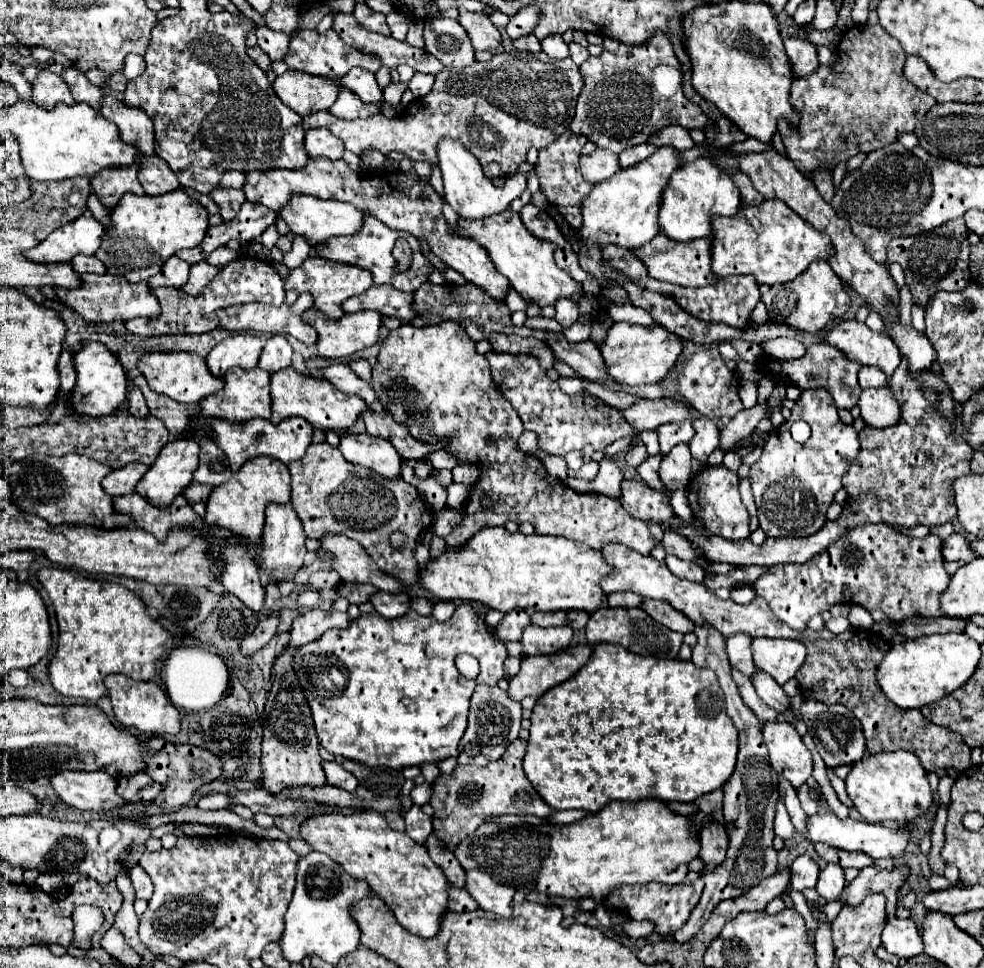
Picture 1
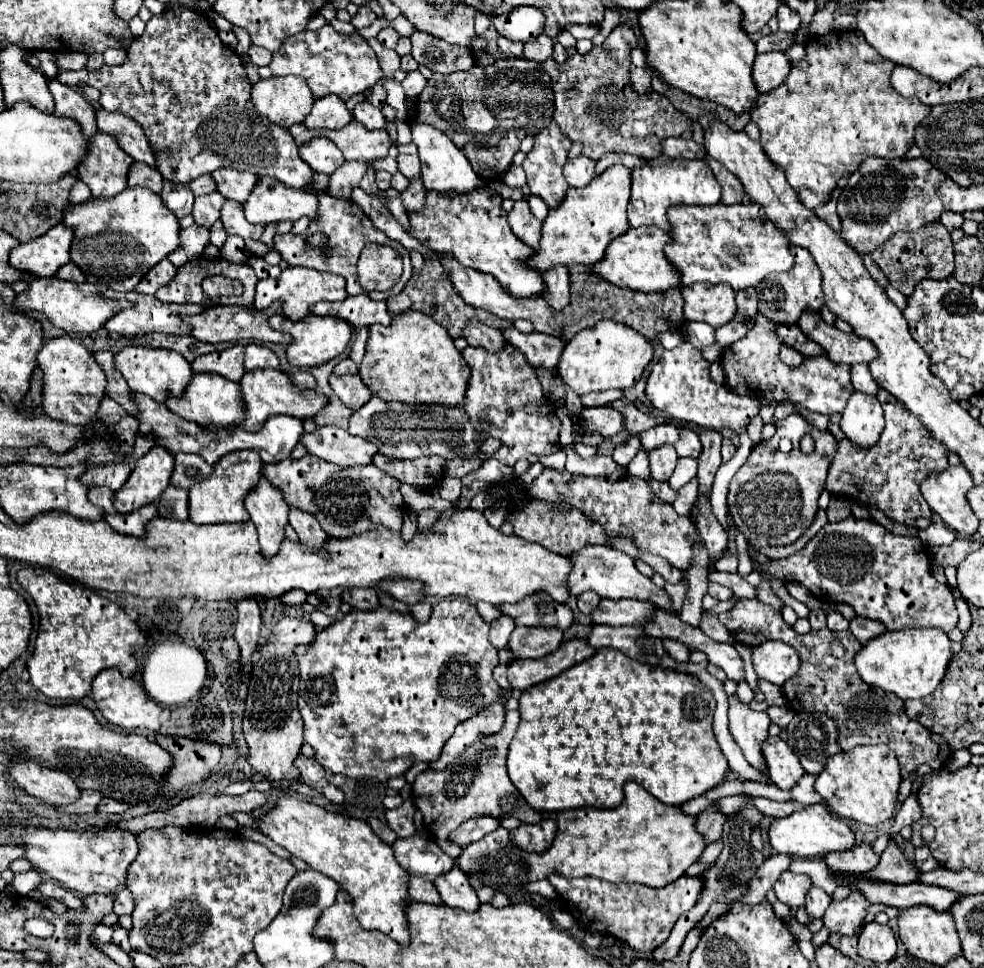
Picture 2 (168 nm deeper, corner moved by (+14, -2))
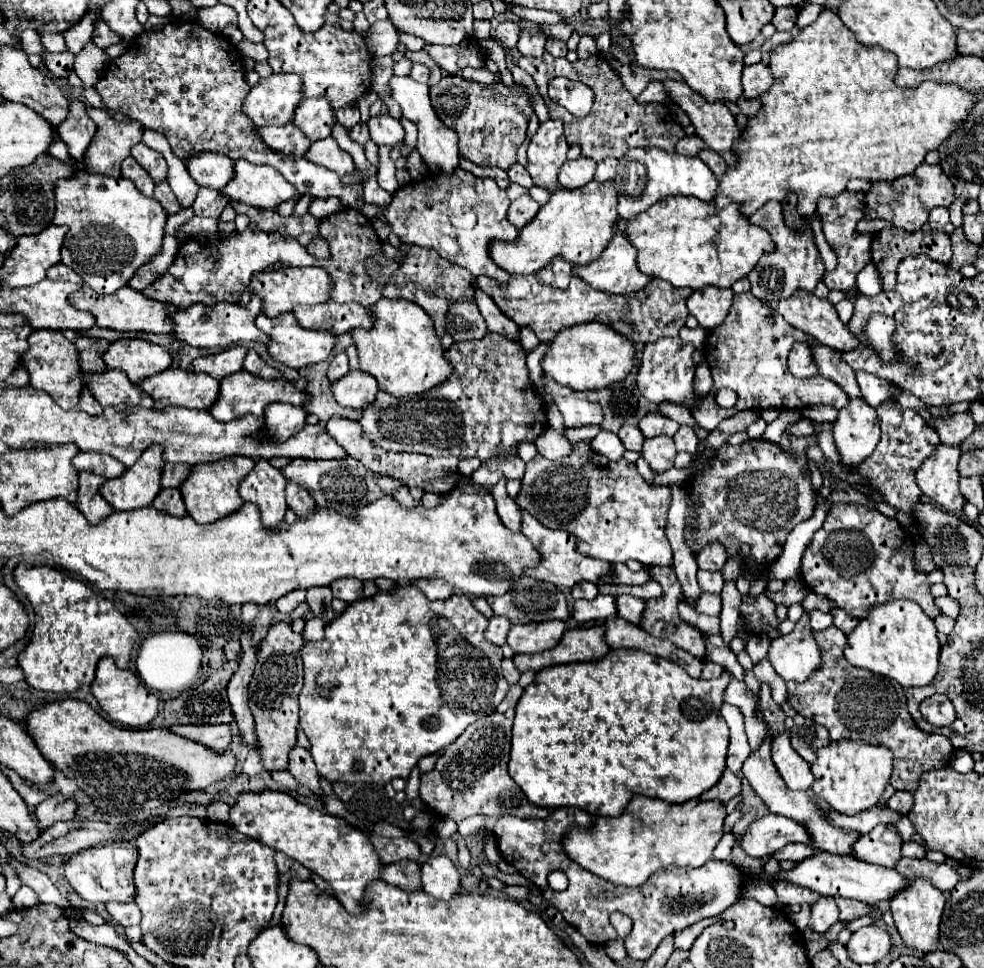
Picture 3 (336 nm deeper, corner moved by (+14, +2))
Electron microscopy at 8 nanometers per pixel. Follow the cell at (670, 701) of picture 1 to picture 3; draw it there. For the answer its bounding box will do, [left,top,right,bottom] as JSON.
[509,649,731,817]

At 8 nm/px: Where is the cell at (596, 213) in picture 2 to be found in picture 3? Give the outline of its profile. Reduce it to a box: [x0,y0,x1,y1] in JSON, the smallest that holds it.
[491,181,619,275]

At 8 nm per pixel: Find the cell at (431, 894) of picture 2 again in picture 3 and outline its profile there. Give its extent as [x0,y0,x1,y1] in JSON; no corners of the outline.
[381,861,421,893]

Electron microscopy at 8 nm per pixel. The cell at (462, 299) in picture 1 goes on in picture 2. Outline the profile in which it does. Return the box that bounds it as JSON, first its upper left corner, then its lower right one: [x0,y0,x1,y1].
[387,253,477,339]

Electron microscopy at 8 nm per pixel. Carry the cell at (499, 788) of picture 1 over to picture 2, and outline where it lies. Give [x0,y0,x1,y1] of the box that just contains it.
[413,711,541,859]

